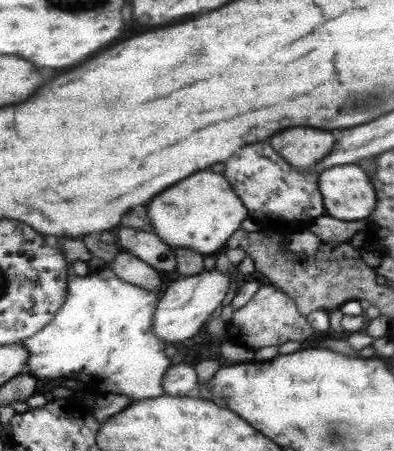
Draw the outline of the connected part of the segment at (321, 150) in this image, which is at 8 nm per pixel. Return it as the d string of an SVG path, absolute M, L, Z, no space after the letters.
M291 128L275 136L271 144L275 144L275 148L279 148L283 156L287 156L287 161L291 160L289 163L301 171L326 158L333 150L335 136L315 128Z

